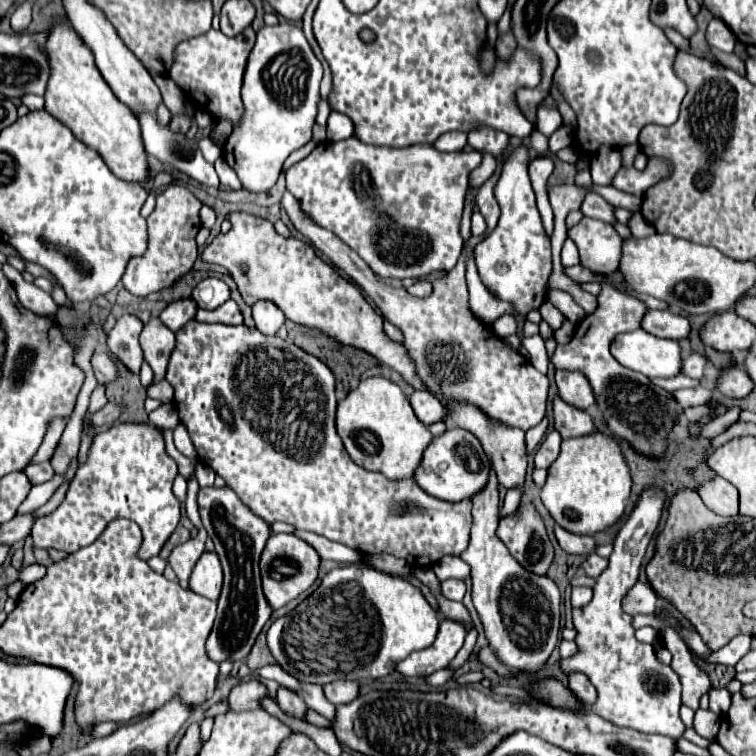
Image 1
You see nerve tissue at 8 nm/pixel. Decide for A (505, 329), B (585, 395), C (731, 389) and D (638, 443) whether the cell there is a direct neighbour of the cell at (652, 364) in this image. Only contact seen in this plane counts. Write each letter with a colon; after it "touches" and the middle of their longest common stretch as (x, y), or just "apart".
A: apart
B: apart
C: apart
D: touches (617, 359)

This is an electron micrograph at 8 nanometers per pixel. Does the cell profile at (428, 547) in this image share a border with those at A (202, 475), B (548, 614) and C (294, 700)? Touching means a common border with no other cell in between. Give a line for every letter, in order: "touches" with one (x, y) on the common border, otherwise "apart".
A: touches (207, 467)
B: touches (470, 526)
C: apart

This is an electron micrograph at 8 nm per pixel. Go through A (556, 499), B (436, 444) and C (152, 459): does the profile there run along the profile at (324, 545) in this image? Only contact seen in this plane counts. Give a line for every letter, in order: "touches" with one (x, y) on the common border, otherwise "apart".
A: apart
B: apart
C: apart

